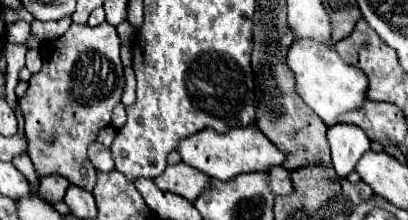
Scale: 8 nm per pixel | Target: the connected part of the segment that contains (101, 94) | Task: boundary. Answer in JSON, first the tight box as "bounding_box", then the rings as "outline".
{"bounding_box":[19,22,125,192],"outline":[[[103,22],[95,28],[91,28],[87,24],[71,24],[63,36],[59,36],[51,42],[43,42],[43,44],[45,46],[39,48],[41,58],[43,58],[43,68],[31,76],[29,90],[25,92],[23,98],[19,98],[19,106],[25,116],[29,158],[33,160],[33,166],[35,166],[39,178],[49,176],[49,174],[59,174],[59,176],[65,176],[71,184],[81,186],[83,190],[91,192],[97,182],[97,172],[89,164],[87,148],[97,138],[99,130],[109,126],[113,106],[121,102],[123,84],[125,84],[123,66],[119,60],[121,42],[119,42],[115,26]]]}

